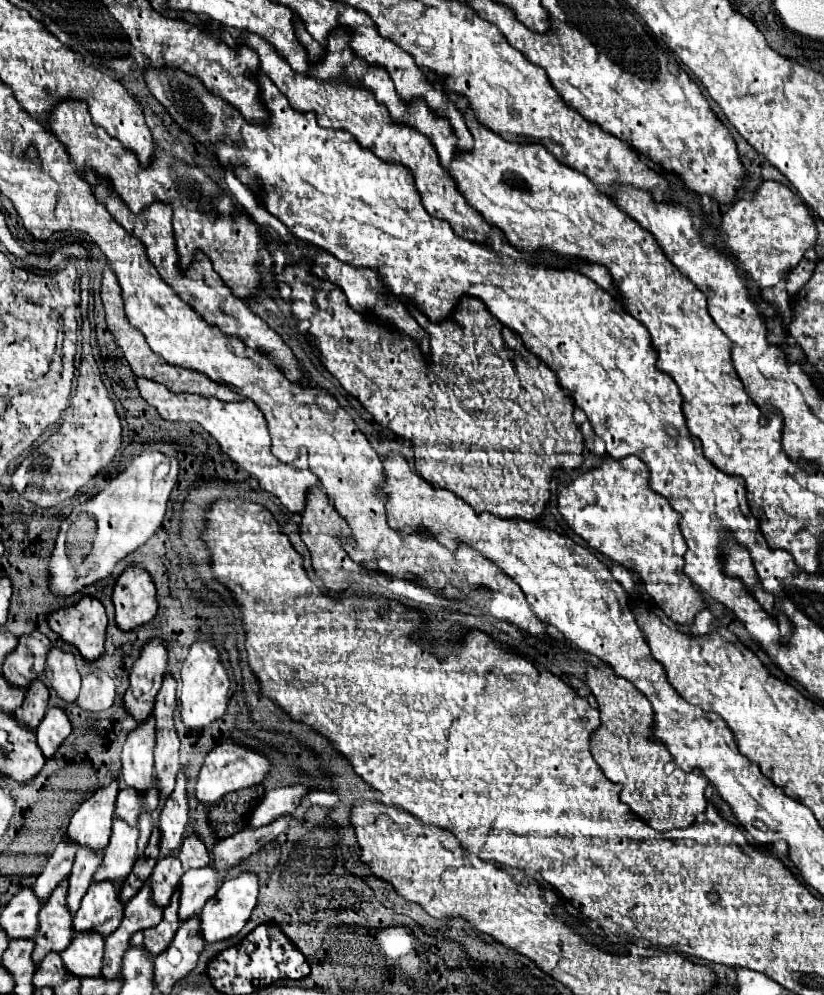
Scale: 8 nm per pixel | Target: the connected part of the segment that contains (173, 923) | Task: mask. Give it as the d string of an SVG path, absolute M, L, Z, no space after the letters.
M174 892L174 900L170 900L170 904L164 908L164 918L162 922L156 926L156 928L150 928L146 932L138 932L132 940L130 940L130 946L132 948L144 948L150 956L158 956L160 952L164 952L176 930L180 926L180 920L178 920L178 892Z

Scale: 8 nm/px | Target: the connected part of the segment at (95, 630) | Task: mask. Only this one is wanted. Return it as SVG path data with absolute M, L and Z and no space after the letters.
M86 596L76 606L52 612L48 624L64 642L76 646L86 662L94 662L104 654L106 612L96 598Z

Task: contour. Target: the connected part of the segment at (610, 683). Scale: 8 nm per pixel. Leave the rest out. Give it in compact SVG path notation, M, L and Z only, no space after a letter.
M590 666L588 686L596 696L600 712L600 728L592 734L590 746L604 776L622 786L620 800L658 832L694 824L696 816L708 806L704 798L708 780L698 770L686 774L676 768L672 774L664 774L664 764L670 762L672 756L664 744L654 738L654 710L646 696L636 692L628 680L618 678L610 666L606 666L606 670Z

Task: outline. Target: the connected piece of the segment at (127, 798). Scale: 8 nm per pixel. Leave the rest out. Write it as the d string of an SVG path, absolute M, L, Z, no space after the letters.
M156 786L144 794L134 792L134 788L124 788L118 792L114 816L124 820L126 824L136 826L138 824L138 812L142 812L142 808L146 808L146 812L152 812L156 806L158 806L158 788Z

